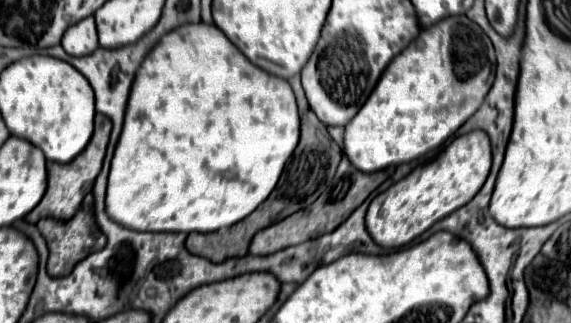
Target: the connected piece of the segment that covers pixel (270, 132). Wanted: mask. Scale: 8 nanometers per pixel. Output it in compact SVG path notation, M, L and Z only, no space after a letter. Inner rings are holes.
M186 24L180 28L170 30L160 38L160 42L146 54L138 74L132 82L130 98L126 104L126 116L122 134L118 138L114 158L110 164L108 176L108 192L106 192L106 212L114 222L122 222L122 226L132 230L150 230L150 232L214 232L220 228L230 228L232 224L246 218L254 212L274 190L294 146L298 144L298 130L300 130L300 116L294 92L284 78L268 74L266 70L254 66L228 38L218 30L214 24Z

